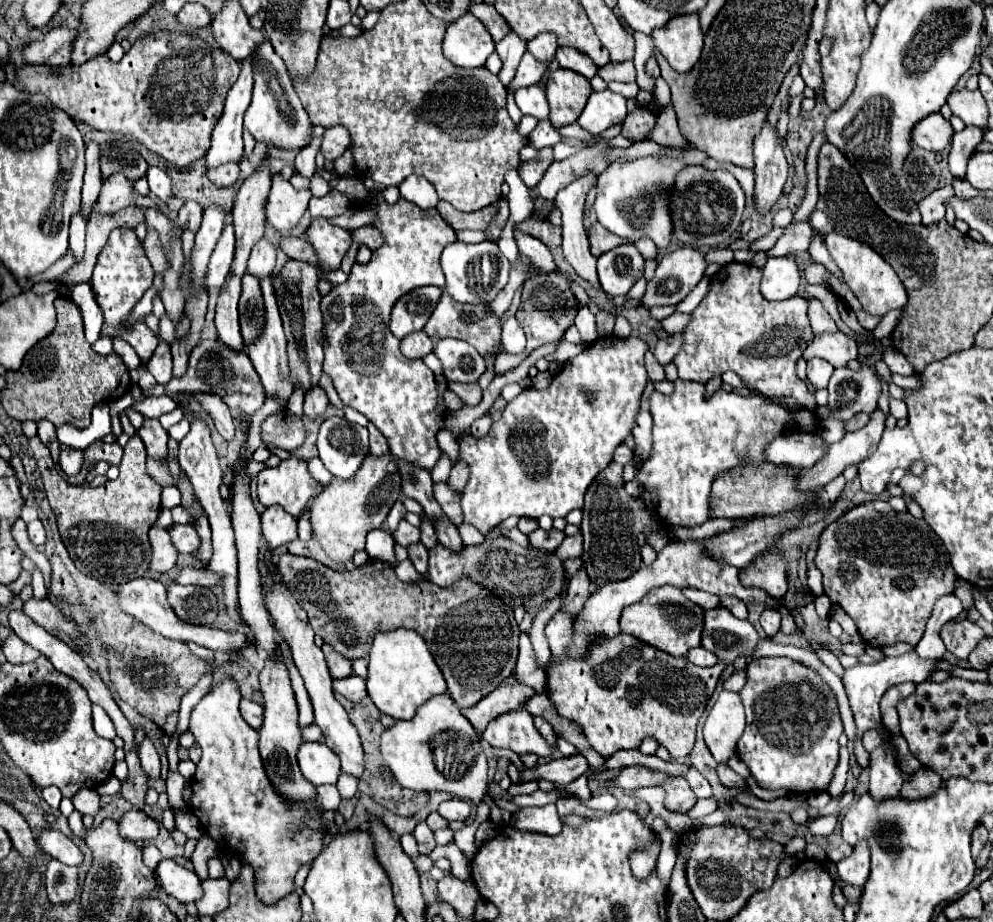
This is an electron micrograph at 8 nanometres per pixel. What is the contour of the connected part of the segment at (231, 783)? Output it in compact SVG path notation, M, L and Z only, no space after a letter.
M226 679L214 691L210 691L192 711L190 731L202 747L202 759L196 765L196 773L190 781L190 811L196 811L204 833L208 833L214 841L226 841L228 851L238 857L242 865L250 865L254 869L254 885L258 899L262 899L262 903L276 903L296 891L296 871L302 865L312 863L314 857L322 851L322 839L326 835L322 829L324 807L316 801L288 803L288 799L280 799L280 795L272 791L272 783L268 783L268 775L264 775L264 765L258 753L258 731L242 719L238 709L240 699L242 697L238 685L232 679Z

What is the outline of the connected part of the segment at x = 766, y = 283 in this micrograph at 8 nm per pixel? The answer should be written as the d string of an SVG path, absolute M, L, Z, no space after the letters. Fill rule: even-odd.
M772 257L764 265L762 295L772 301L784 301L798 293L802 271L790 257Z

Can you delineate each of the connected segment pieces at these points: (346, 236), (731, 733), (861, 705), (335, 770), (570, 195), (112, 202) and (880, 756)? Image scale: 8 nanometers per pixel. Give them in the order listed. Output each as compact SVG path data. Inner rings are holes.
M322 217L312 219L306 239L312 243L314 253L318 257L318 265L322 267L322 271L338 269L342 257L346 255L350 243L352 243L350 233L346 229L334 227Z
M722 691L704 723L704 741L718 763L728 763L736 755L736 743L745 725L745 711L740 695Z
M910 651L910 653L900 655L900 657L886 657L882 663L876 663L876 665L862 665L860 663L852 669L846 669L844 687L846 687L850 707L852 707L852 713L854 713L854 719L856 719L858 741L862 739L862 735L868 729L876 729L876 725L880 721L878 703L880 703L880 697L884 695L886 689L900 685L900 683L906 683L906 681L924 683L936 671L936 663L940 663L940 661L942 659L920 659L920 655L916 655L916 651Z
M302 743L298 763L304 777L314 785L336 785L340 775L340 759L326 743Z
M585 175L580 179L576 179L576 181L570 183L568 187L564 187L564 189L558 191L554 203L556 203L556 207L562 211L562 249L564 249L566 261L574 267L574 271L576 271L584 281L588 281L596 291L602 291L600 281L598 281L598 275L596 275L596 259L594 259L592 253L590 253L586 229L584 229L584 225L582 225L586 196L588 189L590 189L594 183L596 183L596 177L594 177L594 175Z
M110 175L106 181L102 181L100 199L96 201L98 211L116 213L128 205L158 208L151 198L138 195L134 189L134 183L128 183L128 179L124 179L124 175Z
M880 745L870 753L870 795L874 799L892 799L900 795L902 777L890 745Z

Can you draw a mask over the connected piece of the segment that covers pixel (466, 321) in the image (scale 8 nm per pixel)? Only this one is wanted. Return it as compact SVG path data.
M444 293L432 313L432 317L428 319L426 327L424 327L424 333L428 337L456 337L456 339L462 339L470 345L474 345L478 349L480 355L488 355L496 345L500 345L500 333L502 333L502 327L500 327L500 321L492 315L486 313L488 305L466 305L466 303L456 303L454 299L450 299L448 293Z

